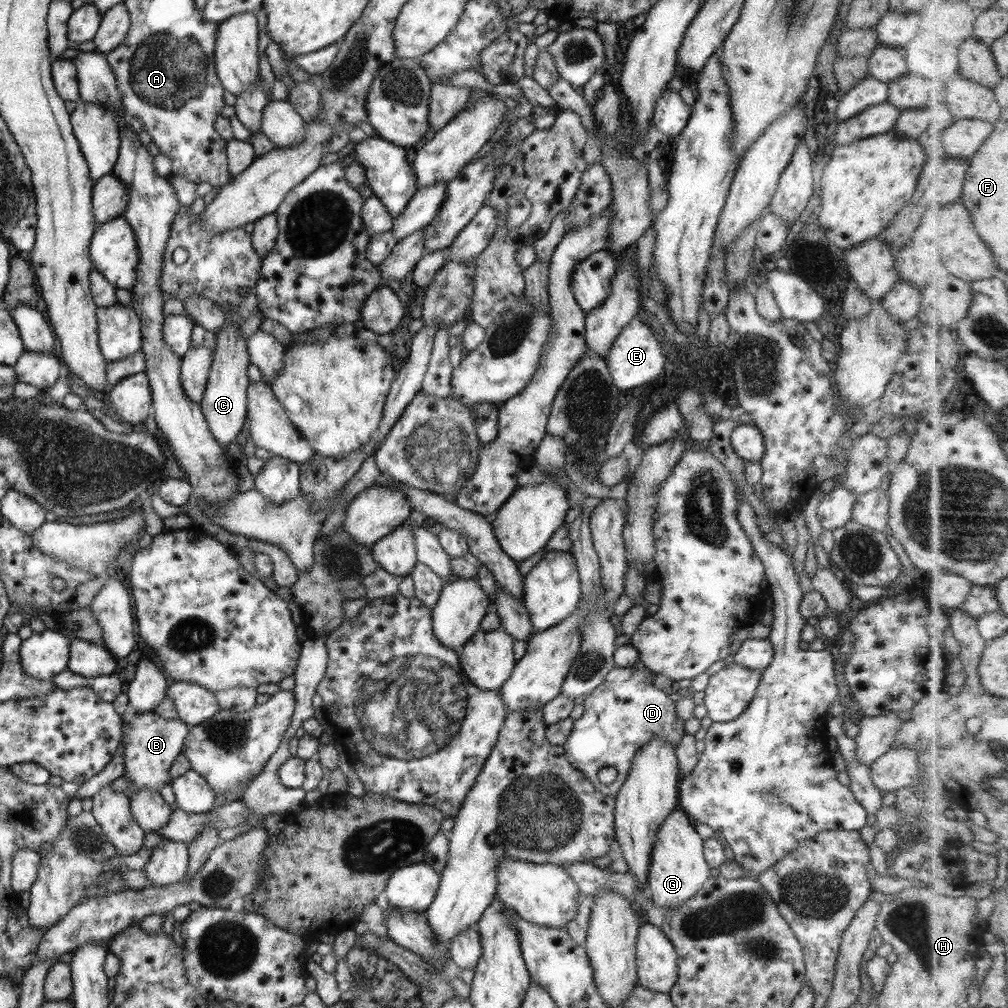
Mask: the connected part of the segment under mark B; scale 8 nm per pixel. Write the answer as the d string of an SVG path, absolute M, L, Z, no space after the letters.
M127 708L121 717L121 728L123 736L123 774L121 777L127 779L125 795L129 796L131 791L139 789L153 789L159 792L160 788L171 782L169 769L175 757L181 752L183 741L188 733L189 727L178 718L165 719L154 711L147 713L133 713Z

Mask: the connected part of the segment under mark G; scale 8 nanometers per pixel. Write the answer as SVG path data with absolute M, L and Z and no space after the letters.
M678 807L673 809L657 829L651 847L651 860L645 885L648 887L652 904L664 910L682 906L708 880L709 869L703 856L702 840L695 831L694 824L687 818L685 811Z

